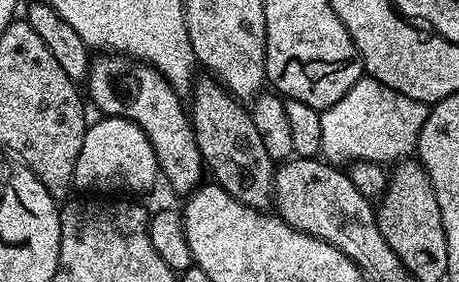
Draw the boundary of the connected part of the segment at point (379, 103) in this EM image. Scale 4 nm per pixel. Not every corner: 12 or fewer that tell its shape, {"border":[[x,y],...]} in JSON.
{"border":[[361,77],[321,113],[332,164],[416,153],[428,103]]}

